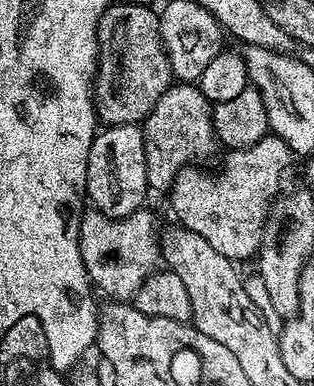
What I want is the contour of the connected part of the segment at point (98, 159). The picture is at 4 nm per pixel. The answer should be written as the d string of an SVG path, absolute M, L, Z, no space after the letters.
M138 125L108 126L96 133L93 144L89 148L89 164L87 165L87 193L90 205L100 210L105 216L124 218L133 212L144 209L143 202L149 197L147 177L145 176L145 140L142 129Z

